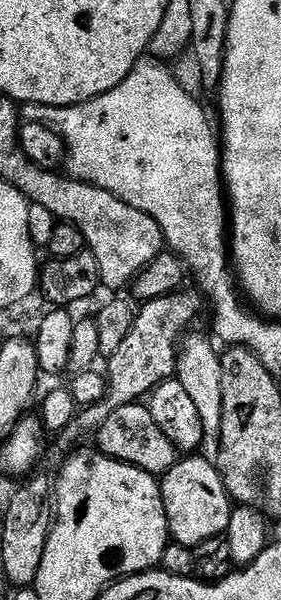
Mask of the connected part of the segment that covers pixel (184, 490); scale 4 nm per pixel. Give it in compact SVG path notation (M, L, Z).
M186 456L177 462L167 474L161 475L162 499L166 509L166 519L170 525L173 541L191 548L225 535L230 527L232 499L217 465L206 458Z

